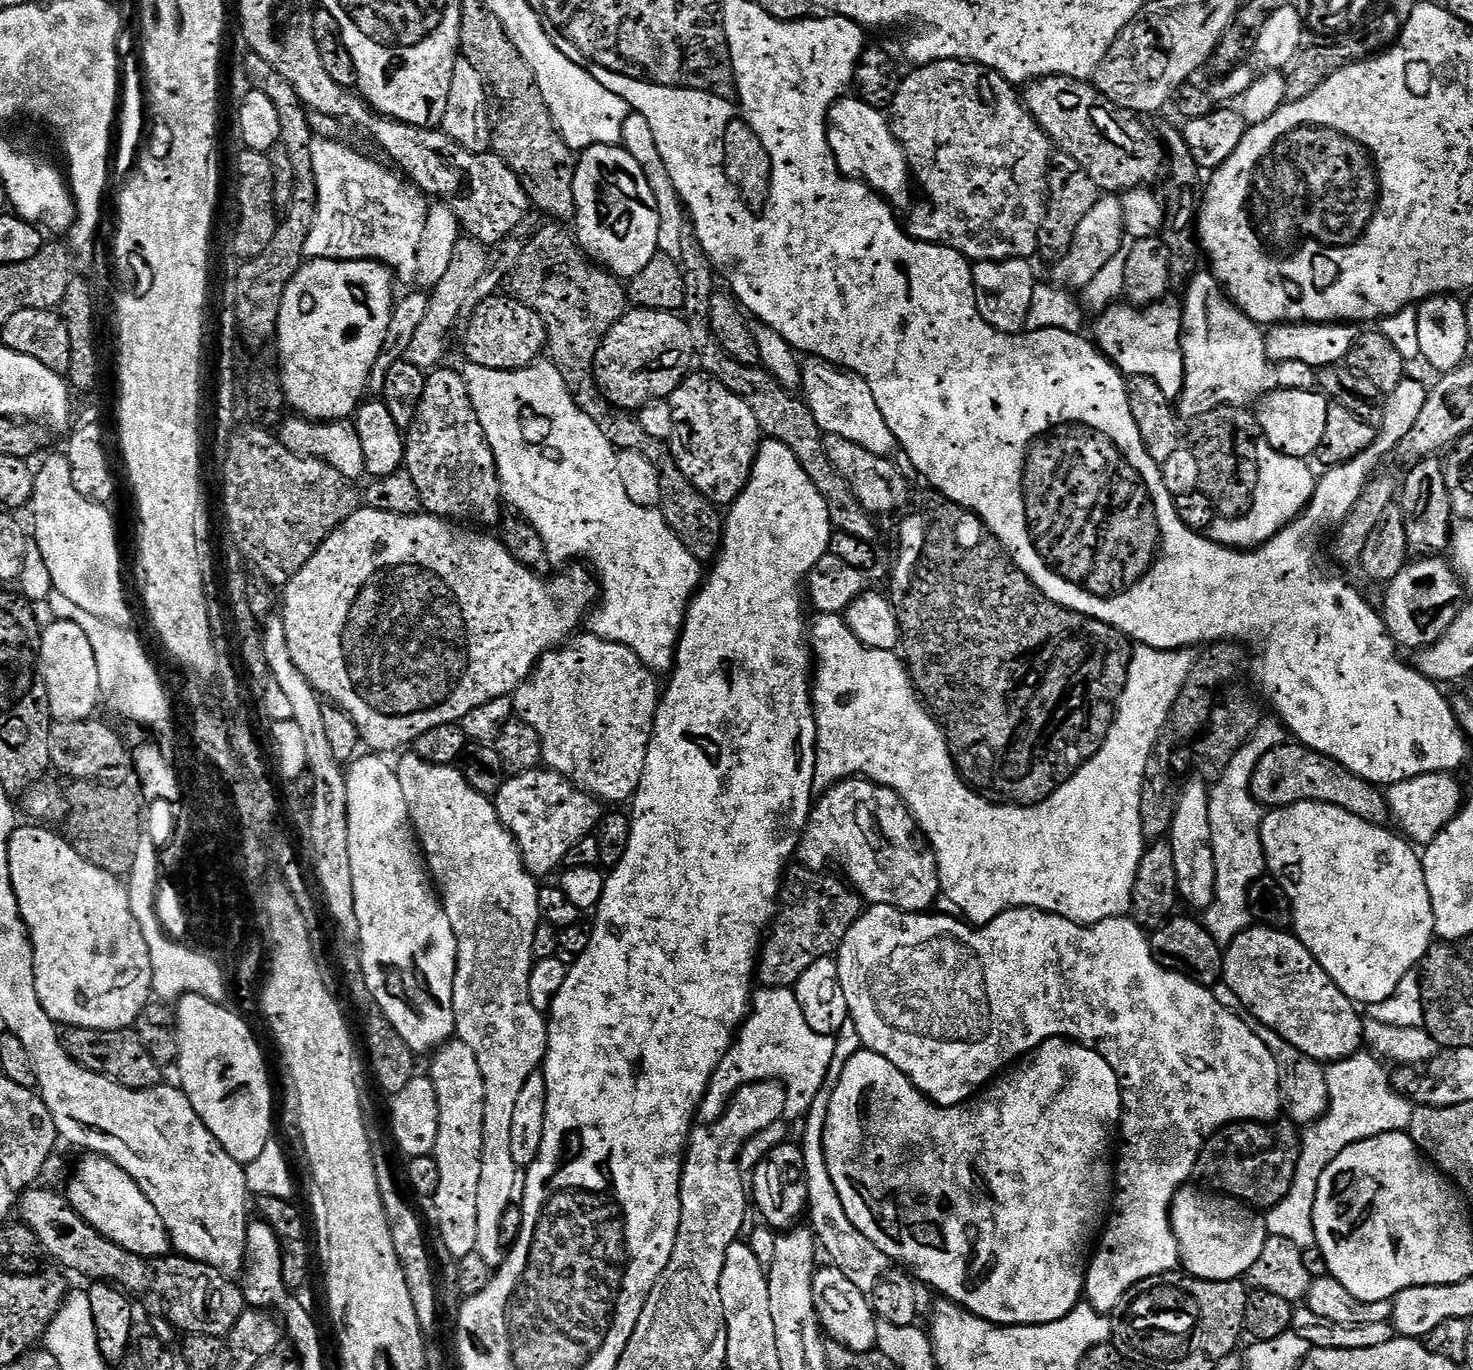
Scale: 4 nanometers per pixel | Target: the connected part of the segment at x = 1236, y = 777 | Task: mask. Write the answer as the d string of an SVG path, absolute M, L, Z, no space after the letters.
M1261 719L1260 725L1247 742L1230 758L1230 766L1211 785L1208 794L1210 810L1210 842L1214 850L1216 881L1214 902L1202 912L1204 929L1218 942L1221 950L1228 948L1238 934L1253 927L1254 921L1248 905L1248 891L1259 876L1265 875L1264 847L1260 837L1260 823L1265 809L1252 797L1254 770L1270 750L1286 743L1286 729L1279 719Z

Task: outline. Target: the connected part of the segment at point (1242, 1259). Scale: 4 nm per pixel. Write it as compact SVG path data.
M1192 1187L1179 1189L1172 1200L1172 1229L1180 1243L1183 1271L1200 1280L1241 1279L1258 1262L1258 1254L1268 1241L1265 1217L1233 1196Z

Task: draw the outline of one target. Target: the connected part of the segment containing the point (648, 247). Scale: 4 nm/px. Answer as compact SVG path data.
M595 144L583 149L576 161L574 174L574 200L576 219L574 236L581 248L595 263L603 266L612 275L631 278L654 258L658 251L658 210L654 202L654 190L642 174L642 166L620 144Z

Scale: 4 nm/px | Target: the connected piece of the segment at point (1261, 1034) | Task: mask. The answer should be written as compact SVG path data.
M1221 982L1216 985L1214 991L1218 1002L1222 1002L1222 1006L1226 1006L1226 1010L1230 1010L1230 1014L1242 1018L1242 1022L1246 1022L1246 1026L1250 1026L1250 1030L1254 1030L1254 1034L1258 1034L1258 1039L1265 1044L1266 1050L1270 1050L1270 1054L1274 1054L1274 1062L1278 1062L1283 1115L1297 1126L1307 1126L1315 1124L1327 1114L1330 1090L1326 1086L1325 1065L1319 1060L1302 1054L1302 1050L1290 1046L1290 1042L1286 1042L1286 1038L1274 1034L1274 1030L1270 1030L1270 1026L1262 1026L1262 1022L1255 1020L1250 1014L1250 1010L1246 1010L1246 1006L1242 1006L1238 994L1234 994L1234 990L1230 990L1230 986Z

